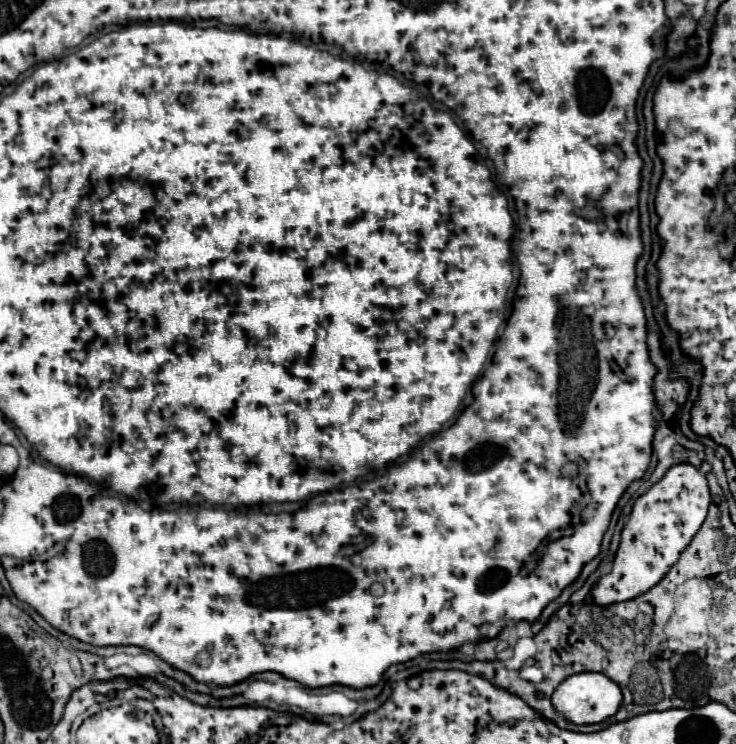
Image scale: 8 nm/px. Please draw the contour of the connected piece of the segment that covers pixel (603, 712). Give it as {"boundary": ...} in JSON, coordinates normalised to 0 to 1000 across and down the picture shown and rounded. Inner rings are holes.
{"boundary":[[[789,903],[789,906],[779,906],[770,914],[765,914],[757,922],[749,944],[757,952],[757,957],[768,960],[776,970],[781,970],[781,973],[808,973],[808,970],[819,970],[819,968],[838,960],[838,954],[846,944],[846,933],[841,927],[841,919],[833,917],[830,911],[825,911],[822,906],[817,906],[817,903]]]}

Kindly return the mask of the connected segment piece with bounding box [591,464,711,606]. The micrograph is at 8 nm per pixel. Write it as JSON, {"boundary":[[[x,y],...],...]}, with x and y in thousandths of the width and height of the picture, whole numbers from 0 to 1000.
{"boundary":[[[917,624],[904,640],[863,672],[857,699],[844,715],[844,731],[827,772],[817,774],[803,790],[806,812],[825,815],[857,806],[887,790],[906,766],[920,755],[923,745],[952,710],[966,667],[958,640],[939,624]]]}

